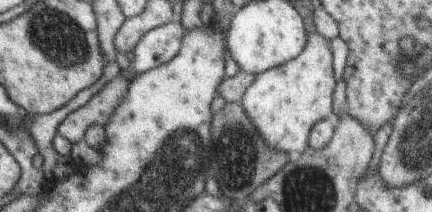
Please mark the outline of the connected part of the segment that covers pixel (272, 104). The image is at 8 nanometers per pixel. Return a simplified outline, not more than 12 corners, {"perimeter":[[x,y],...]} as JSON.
{"perimeter":[[329,43],[255,76],[242,108],[297,160],[333,116]]}

